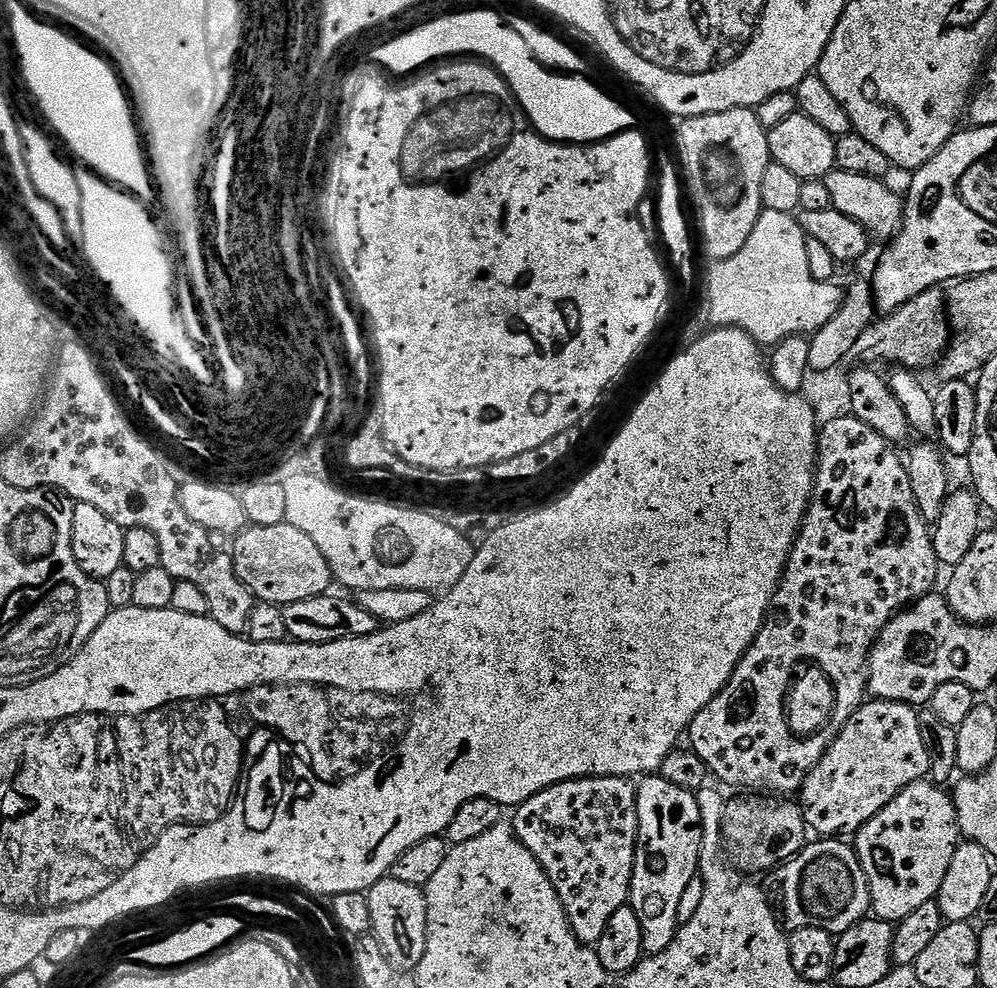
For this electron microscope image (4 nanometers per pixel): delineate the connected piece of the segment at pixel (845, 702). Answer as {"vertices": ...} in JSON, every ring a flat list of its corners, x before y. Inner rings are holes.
{"vertices":[[850,415,848,417,835,419,834,422,823,425,818,432,818,455,816,457,816,485,812,487,812,500,808,503,808,513,804,515,804,525,800,528,800,533,796,536,796,541,792,547,790,558,784,567,784,579,780,581,778,590,772,599,772,607,768,609,768,616,764,620,762,630,754,638,754,642,746,650,746,654,738,662,730,682,719,692,711,702,694,718,694,722,688,727,686,733,687,739,692,739,690,744,691,751,702,758,702,762,708,767,709,773,716,776,724,784,729,784,734,790,763,790,768,794,792,794,799,793,800,787,806,782,810,770,826,754,826,750,842,734,846,722,850,722,853,714,859,710,861,704,865,703,865,692,868,686,868,653,873,644,880,636,883,628,895,618,897,612,904,611,905,608,916,603,924,596,933,595,936,584,936,575,942,571,942,565,934,552,934,542,932,541,932,528,929,521,924,519,922,510,918,508,918,502,914,498,914,489,910,486,910,474,906,467,906,460,903,455,898,453,897,445,891,444,885,436,878,430,874,430,866,422,862,422,858,417],[806,656,820,658,822,662,828,662,828,672,834,676,842,690,842,702,836,712,836,718,828,730,828,738,816,738,816,733,810,733,809,730,797,731,793,727,792,720,789,717,790,705,792,705,793,693,796,692,794,686,794,677,798,662]]}

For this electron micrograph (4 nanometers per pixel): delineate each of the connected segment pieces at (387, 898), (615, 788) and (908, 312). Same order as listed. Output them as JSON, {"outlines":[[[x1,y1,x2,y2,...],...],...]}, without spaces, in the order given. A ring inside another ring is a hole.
{"outlines":[[[387,875,367,891,370,902,371,935,384,948,389,960,401,970,414,970,426,954,426,922,428,907,424,889,398,882,398,878]],[[587,776,586,778,578,778,577,780,558,782,538,794,534,794,534,798,530,798,525,804,519,805,515,809,516,817,511,817,510,820,513,830,516,832,516,837,520,839,522,846,526,846,526,850,530,850,530,854,534,854,534,858,538,858,538,862,542,866,542,870,546,870,546,874,550,878,554,890,558,890,560,901,566,910,570,926,577,938,580,939,580,943,585,946,594,946,600,941,602,933,605,932,606,926,610,922,611,916,617,910,622,910,626,907,632,895,632,875,634,874,634,858,636,857,636,843,638,842,637,787,637,781,626,776]],[[931,288,869,325,858,342,847,351,844,364,880,366,885,360,889,366,921,370,920,368,928,368,931,364,939,365,949,347,950,317,946,311,946,296,940,288]]]}

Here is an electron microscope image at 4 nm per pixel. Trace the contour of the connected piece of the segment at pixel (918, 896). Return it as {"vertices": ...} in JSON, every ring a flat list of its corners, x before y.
{"vertices":[[928,778,914,782,855,833,854,847,862,862,862,870,866,870,875,919,899,922,914,914,918,906,937,899,942,878,946,878,946,870,950,870,950,862,954,862,954,854,962,841,956,804,944,791,941,785]]}

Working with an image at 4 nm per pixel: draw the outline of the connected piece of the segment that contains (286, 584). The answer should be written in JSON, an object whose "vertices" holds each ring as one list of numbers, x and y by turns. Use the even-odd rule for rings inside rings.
{"vertices":[[249,526,231,541,230,555,238,578,261,604,286,605,323,596,333,587,334,577,322,550,298,526]]}

